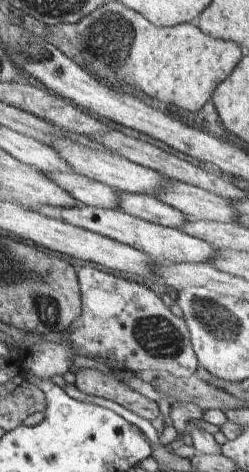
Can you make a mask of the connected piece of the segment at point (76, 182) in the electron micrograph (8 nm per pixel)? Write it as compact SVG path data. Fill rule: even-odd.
M77 172L45 173L58 186L69 191L78 203L105 209L118 208L118 190Z

